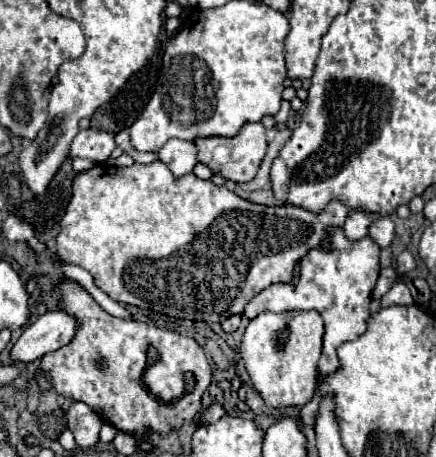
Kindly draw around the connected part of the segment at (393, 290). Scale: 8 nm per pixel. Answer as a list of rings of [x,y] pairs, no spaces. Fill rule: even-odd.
[[[394,283],[390,287],[390,291],[386,295],[382,295],[380,303],[382,303],[382,307],[390,307],[390,305],[412,305],[414,299],[410,295],[410,289],[404,283]]]

